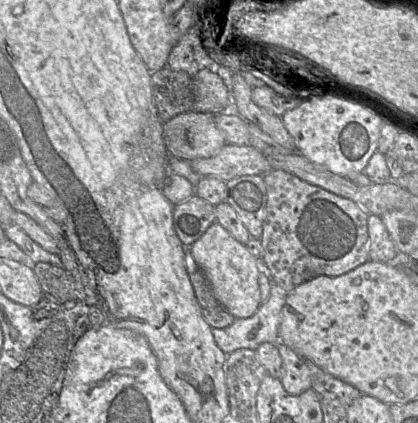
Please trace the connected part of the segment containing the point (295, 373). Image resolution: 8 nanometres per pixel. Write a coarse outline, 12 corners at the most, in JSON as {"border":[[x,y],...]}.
{"border":[[282,342],[280,381],[291,395],[311,388],[306,361]]}

